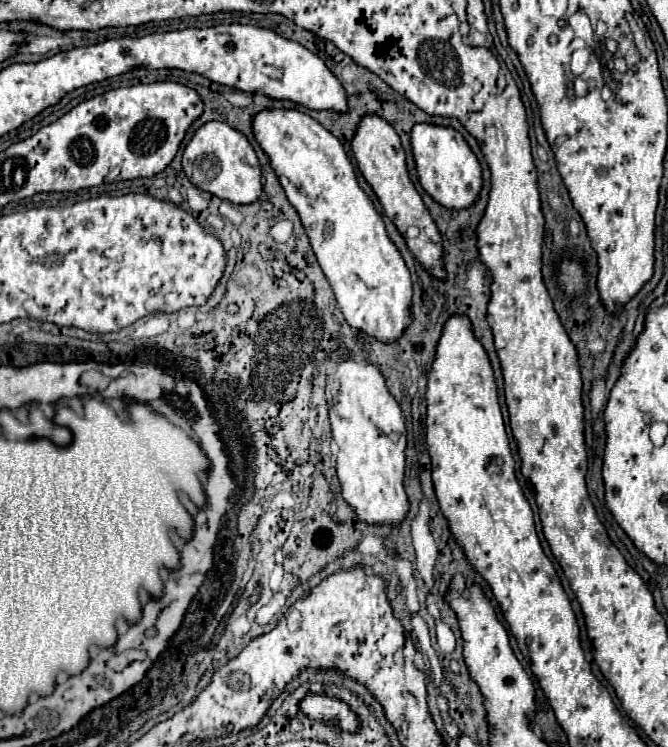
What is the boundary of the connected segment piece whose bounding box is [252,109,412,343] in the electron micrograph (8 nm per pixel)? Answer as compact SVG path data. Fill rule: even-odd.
M264 109L252 115L252 131L300 215L346 323L376 341L396 343L412 323L410 271L390 241L382 215L360 189L342 143L298 109Z

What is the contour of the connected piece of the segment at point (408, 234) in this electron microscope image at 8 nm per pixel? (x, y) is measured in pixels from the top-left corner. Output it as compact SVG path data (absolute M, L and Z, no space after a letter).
M366 113L360 117L360 123L356 127L350 147L356 157L360 173L364 175L368 185L374 189L386 215L404 235L404 239L406 239L408 247L414 251L416 259L424 267L430 267L430 271L434 271L434 275L442 275L442 267L438 267L438 263L442 263L442 237L440 237L426 205L422 203L422 197L418 195L418 191L414 189L410 177L408 177L406 157L404 157L400 137L394 131L394 127L386 119L374 115L374 113Z

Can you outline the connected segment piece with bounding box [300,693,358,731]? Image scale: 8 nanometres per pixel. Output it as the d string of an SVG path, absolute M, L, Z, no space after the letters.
M312 693L312 695L304 697L304 701L300 703L300 709L316 721L328 721L346 731L358 729L358 717L350 711L350 707L346 707L338 699Z

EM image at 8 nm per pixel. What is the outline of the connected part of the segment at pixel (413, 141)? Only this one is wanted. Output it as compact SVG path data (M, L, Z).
M416 123L410 131L410 145L416 161L418 181L434 201L450 209L462 209L470 207L470 203L478 199L478 191L482 189L480 163L462 133L444 125Z

